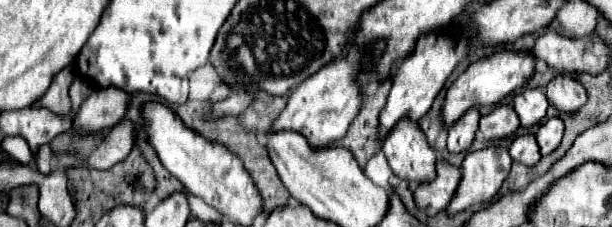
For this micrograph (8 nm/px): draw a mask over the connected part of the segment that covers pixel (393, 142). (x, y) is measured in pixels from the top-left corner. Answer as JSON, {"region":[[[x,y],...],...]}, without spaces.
{"region":[[[400,119],[400,123],[386,135],[382,147],[388,165],[394,175],[412,183],[432,181],[436,171],[436,153],[426,141],[424,131],[412,119]]]}

